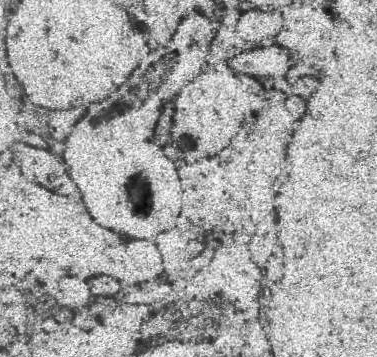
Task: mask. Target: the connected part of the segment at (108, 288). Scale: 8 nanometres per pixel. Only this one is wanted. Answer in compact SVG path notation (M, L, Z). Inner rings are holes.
M107 275L89 277L85 281L85 285L87 285L89 293L95 295L95 297L99 297L99 299L109 299L109 297L113 297L119 291L119 283L113 281L111 277L107 277Z

